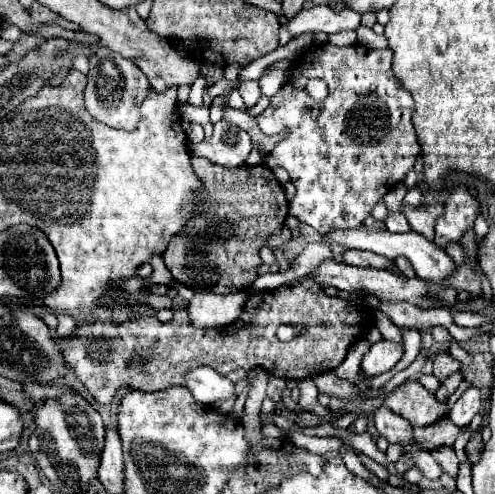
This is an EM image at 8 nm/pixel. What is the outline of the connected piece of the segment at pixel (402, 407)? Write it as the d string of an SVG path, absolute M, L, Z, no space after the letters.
M419 381L401 383L389 397L381 397L381 403L413 425L431 425L441 417L441 409L447 409Z

